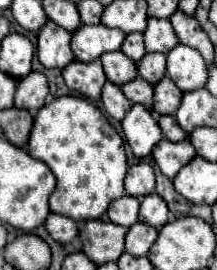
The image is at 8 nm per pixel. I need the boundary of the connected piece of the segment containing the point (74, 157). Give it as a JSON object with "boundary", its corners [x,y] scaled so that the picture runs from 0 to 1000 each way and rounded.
{"boundary":[[[281,356],[207,385],[171,430],[124,533],[124,563],[207,600],[263,652],[263,689],[226,733],[235,785],[336,807],[346,822],[465,807],[502,756],[567,726],[585,637],[576,533],[465,407],[364,356]]]}

